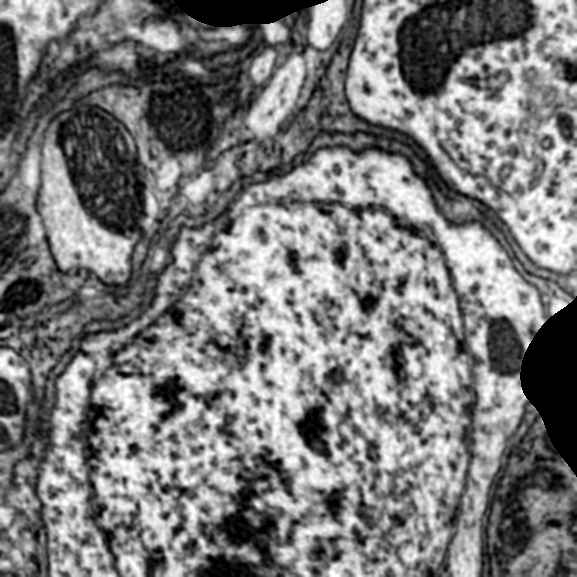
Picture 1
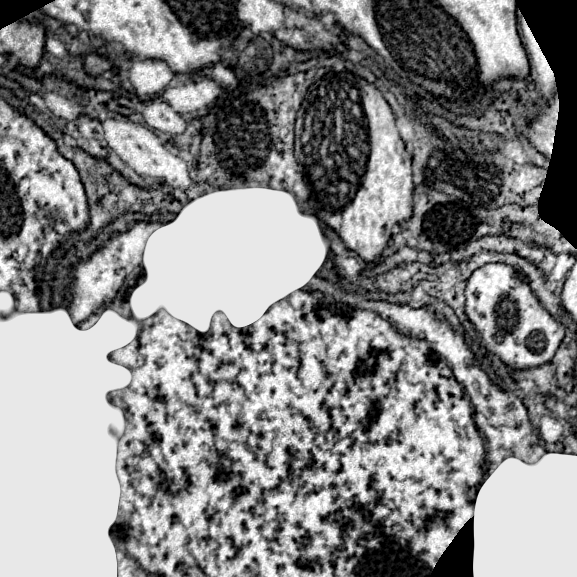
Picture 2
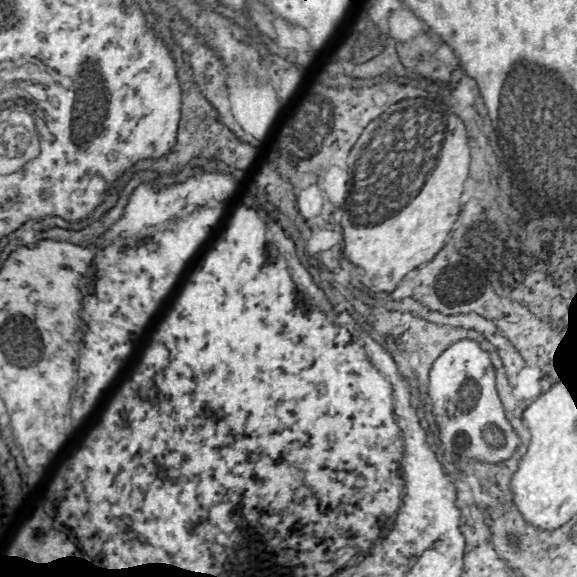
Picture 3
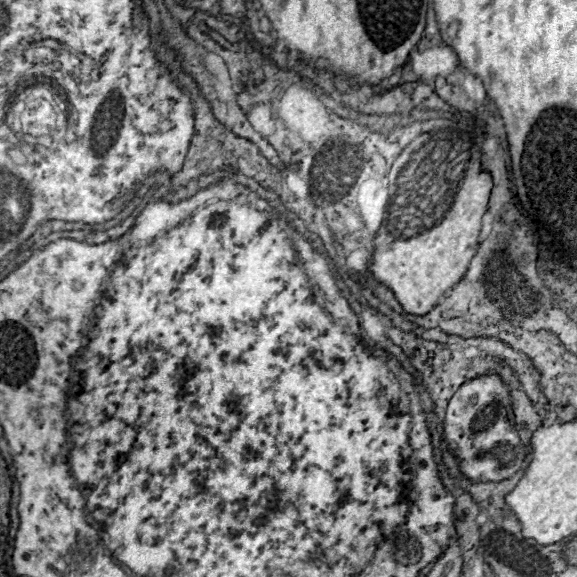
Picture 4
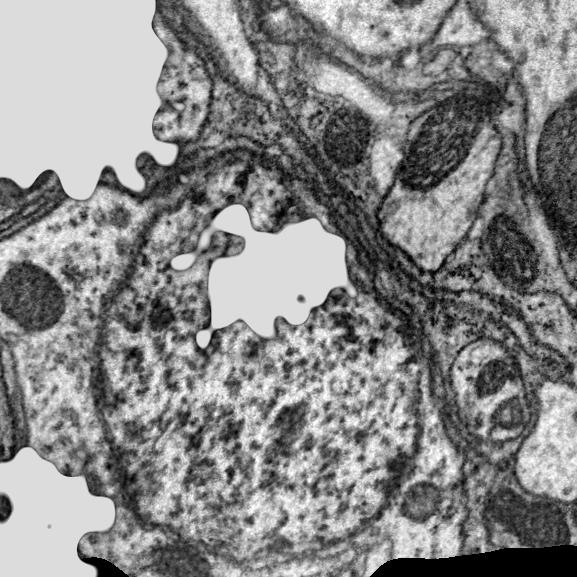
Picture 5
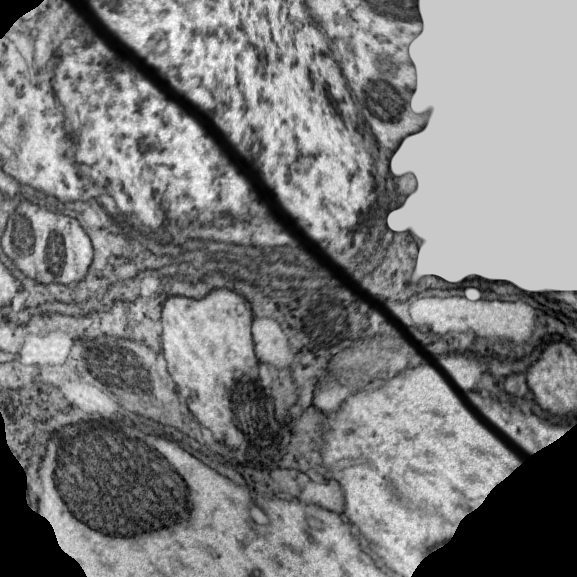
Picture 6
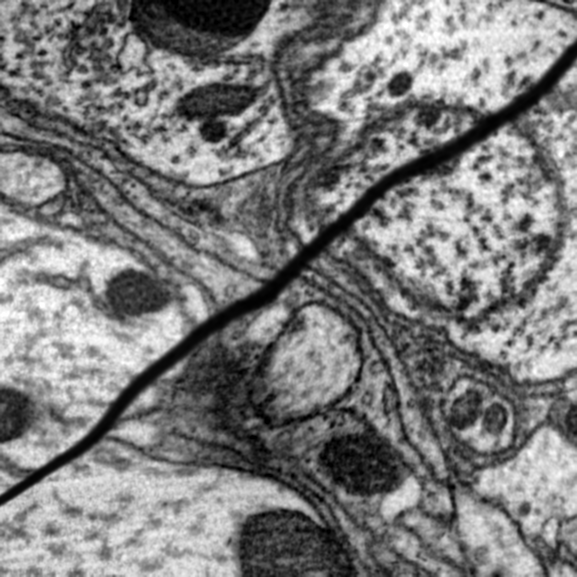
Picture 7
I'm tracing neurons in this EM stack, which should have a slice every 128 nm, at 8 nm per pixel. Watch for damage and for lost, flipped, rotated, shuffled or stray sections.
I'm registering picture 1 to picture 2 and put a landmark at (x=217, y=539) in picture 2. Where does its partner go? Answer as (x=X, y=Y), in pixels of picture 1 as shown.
(x=396, y=500)

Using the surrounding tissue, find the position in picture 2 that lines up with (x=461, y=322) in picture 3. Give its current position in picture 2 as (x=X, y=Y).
(x=464, y=264)

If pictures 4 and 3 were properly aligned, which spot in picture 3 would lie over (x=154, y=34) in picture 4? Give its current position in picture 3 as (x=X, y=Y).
(x=132, y=43)

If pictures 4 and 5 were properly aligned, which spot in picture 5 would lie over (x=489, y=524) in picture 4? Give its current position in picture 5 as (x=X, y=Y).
(x=509, y=474)

